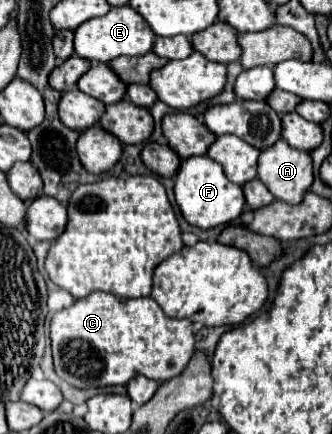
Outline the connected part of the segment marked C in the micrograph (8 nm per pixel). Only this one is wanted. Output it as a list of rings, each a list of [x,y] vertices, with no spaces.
[[[94,292],[88,298],[76,300],[70,308],[54,314],[50,324],[54,368],[62,380],[74,388],[106,388],[106,386],[126,386],[132,376],[142,374],[146,378],[164,382],[178,376],[194,354],[196,330],[190,320],[170,318],[162,312],[154,298],[118,298],[114,294]]]

